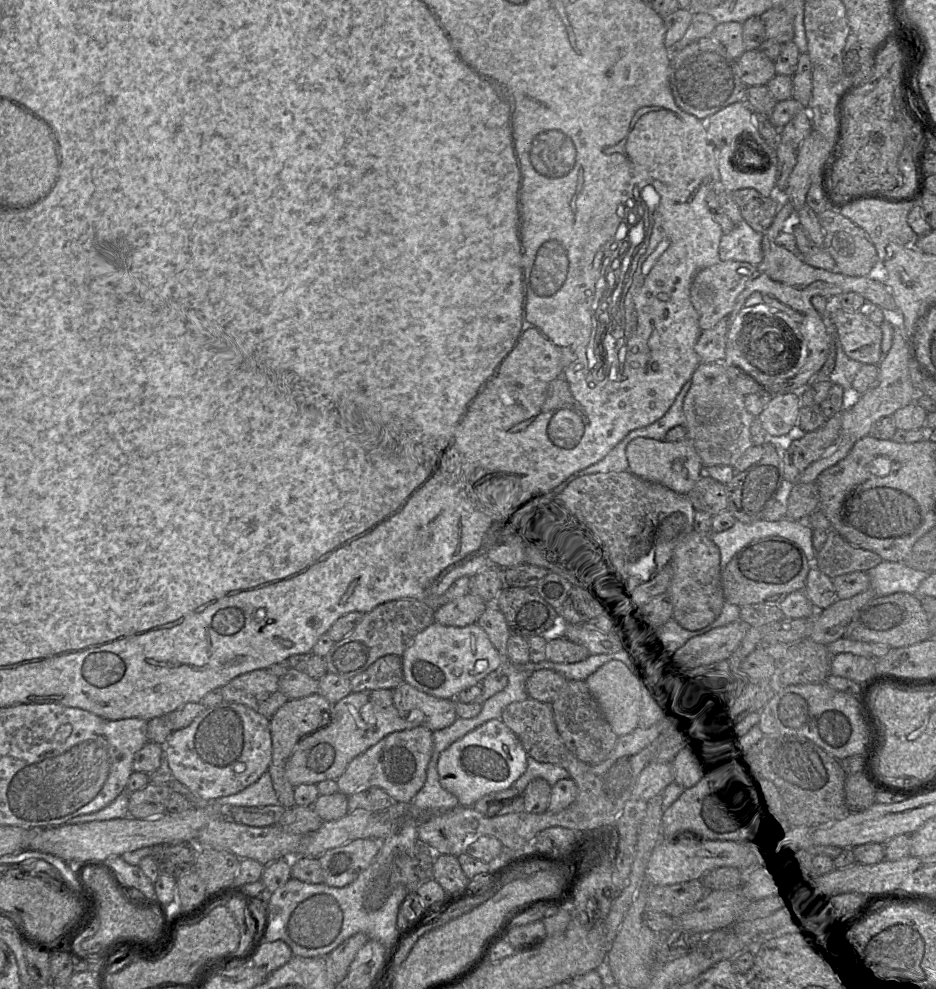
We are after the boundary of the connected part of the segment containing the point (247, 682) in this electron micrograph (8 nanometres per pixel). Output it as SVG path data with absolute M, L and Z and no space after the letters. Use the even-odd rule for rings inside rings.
M266 669L242 674L222 687L223 700L245 705L271 718L288 698L279 688L279 678Z

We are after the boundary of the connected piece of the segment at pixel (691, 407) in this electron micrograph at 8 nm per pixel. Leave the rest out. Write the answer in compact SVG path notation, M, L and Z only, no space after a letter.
M700 363L691 377L691 387L683 402L684 427L702 466L734 466L752 445L750 427L755 417L744 405L744 397L731 384L721 363Z

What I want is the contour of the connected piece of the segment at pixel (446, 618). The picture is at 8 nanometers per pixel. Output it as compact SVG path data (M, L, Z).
M467 593L448 602L442 602L434 612L434 622L445 626L464 627L477 623L487 608L481 598Z

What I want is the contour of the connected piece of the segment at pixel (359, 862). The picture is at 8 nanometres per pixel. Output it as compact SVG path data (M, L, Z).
M357 839L326 851L318 858L323 871L323 883L337 888L352 883L370 866L380 850L380 842L374 839Z

